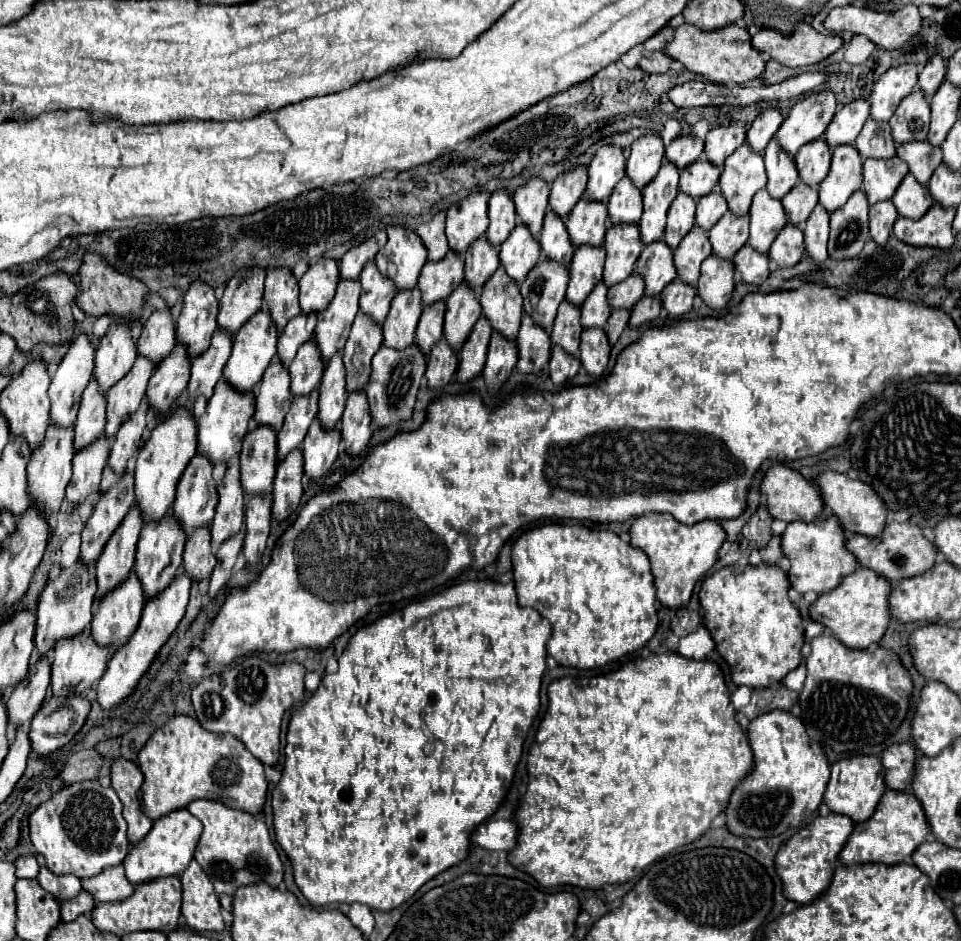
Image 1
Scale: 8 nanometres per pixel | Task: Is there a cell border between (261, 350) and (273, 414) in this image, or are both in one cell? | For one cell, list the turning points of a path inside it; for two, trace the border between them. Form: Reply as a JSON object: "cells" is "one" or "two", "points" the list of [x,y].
{"cells":"two","points":[[254,395],[257,386],[262,382],[262,377],[265,377],[266,369],[269,368],[270,363],[273,361],[273,358],[277,356]]}

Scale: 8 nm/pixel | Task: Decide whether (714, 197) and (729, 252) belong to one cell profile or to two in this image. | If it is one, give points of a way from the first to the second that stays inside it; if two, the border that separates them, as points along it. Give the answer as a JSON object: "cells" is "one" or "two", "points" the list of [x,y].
{"cells":"two","points":[[708,232],[728,212]]}

